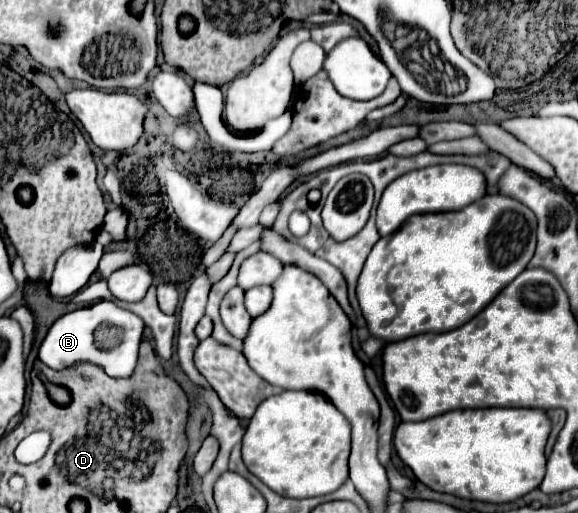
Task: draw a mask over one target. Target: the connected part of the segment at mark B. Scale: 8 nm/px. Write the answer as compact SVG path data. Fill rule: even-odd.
M98 301L90 307L76 309L62 315L48 331L38 357L50 369L66 369L76 363L94 363L114 379L126 379L134 373L138 361L138 347L142 341L144 321L114 301ZM98 349L98 353L94 353Z

